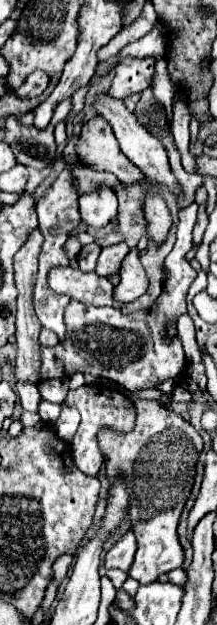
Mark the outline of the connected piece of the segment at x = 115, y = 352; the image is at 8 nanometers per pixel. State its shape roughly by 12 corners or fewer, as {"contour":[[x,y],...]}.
{"contour":[[197,203],[179,211],[149,311],[69,301],[41,379],[91,373],[127,391],[187,371],[167,321],[187,313]]}

